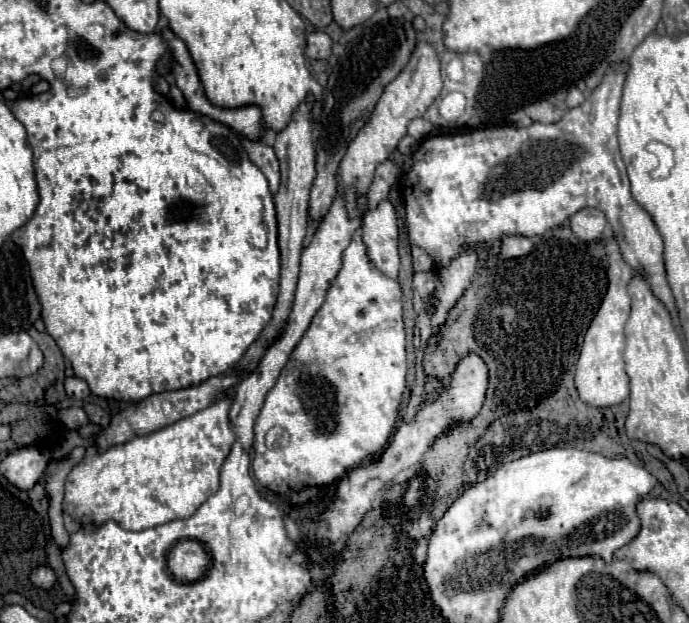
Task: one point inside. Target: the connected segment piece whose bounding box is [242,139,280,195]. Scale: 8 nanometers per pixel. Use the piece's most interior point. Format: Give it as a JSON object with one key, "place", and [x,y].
{"place":[263,155]}

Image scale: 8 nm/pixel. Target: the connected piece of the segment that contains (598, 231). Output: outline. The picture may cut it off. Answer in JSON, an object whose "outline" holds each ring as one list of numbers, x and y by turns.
{"outline":[[580,209,570,217,570,227,574,235,586,243,604,237,606,233,606,217,600,209]]}

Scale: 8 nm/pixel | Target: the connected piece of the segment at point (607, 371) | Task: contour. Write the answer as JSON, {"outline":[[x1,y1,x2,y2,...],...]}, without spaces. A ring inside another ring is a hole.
{"outline":[[610,237,606,239,606,251,608,251,608,291,606,297,592,319,586,335,584,335,584,345,576,363,576,389,578,395,584,403,590,403,594,407,612,407,622,403,630,395,630,377,624,371,624,343,626,343,626,333,624,325,628,323,630,317,630,295,628,295,628,283,634,277,630,265,620,255,620,249,616,241]]}

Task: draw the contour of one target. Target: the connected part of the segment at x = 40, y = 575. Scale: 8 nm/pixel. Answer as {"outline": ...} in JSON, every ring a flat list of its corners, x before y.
{"outline":[[40,565,30,573,30,581,32,581,34,587,52,589,58,583,58,573,48,565]]}

